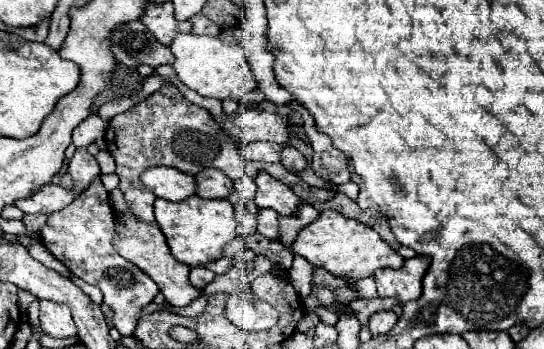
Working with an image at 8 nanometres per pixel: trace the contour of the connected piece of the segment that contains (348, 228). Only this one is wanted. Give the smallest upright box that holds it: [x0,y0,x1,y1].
[290,210,404,278]

